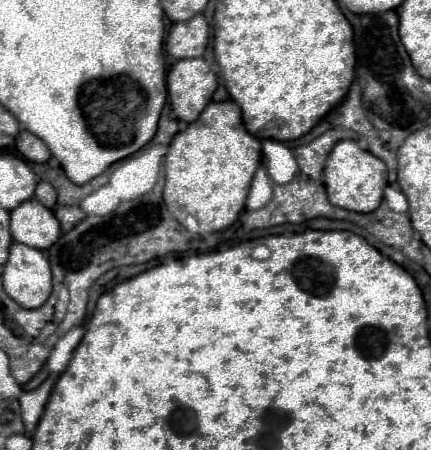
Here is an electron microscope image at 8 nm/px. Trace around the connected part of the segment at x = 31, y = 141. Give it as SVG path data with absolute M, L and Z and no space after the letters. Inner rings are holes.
M21 131L17 137L19 153L29 161L47 161L51 157L49 147L31 131Z

